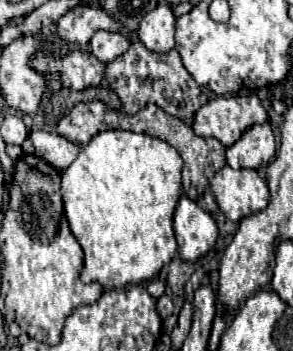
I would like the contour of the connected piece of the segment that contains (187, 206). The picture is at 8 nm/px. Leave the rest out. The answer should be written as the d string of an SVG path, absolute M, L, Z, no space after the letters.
M181 194L179 198L173 228L179 244L179 256L187 262L193 262L207 254L207 250L217 240L215 220L187 194Z

